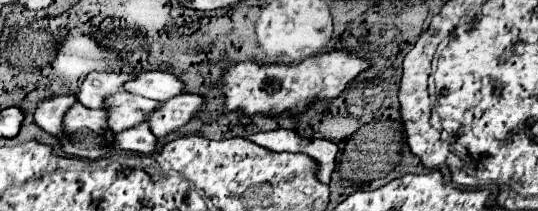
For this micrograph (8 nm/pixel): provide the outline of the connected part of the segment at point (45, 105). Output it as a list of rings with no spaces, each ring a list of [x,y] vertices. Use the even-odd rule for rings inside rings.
[[[50,96],[38,100],[34,124],[52,136],[62,134],[62,116],[74,102],[76,102],[74,96]]]

